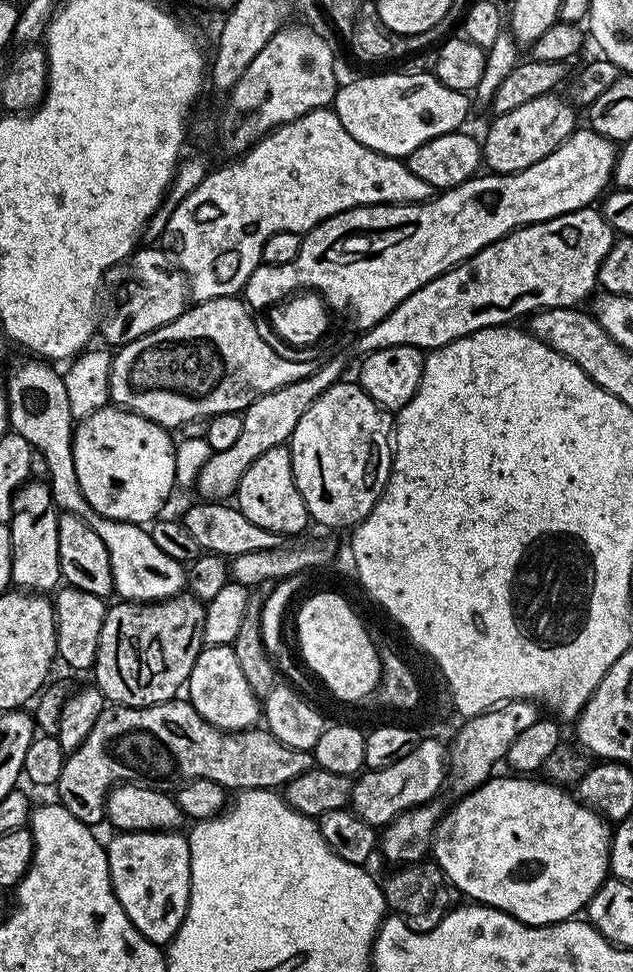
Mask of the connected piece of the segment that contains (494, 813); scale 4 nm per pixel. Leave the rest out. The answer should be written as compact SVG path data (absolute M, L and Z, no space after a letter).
M516 774L508 776L493 775L485 784L479 784L473 792L461 795L453 808L449 807L445 815L440 817L436 833L432 836L431 859L444 871L444 879L452 885L457 893L465 892L469 901L486 904L489 908L500 908L509 912L523 924L557 924L563 920L571 920L577 914L583 913L591 902L592 896L602 887L610 876L608 854L610 851L610 824L599 812L581 804L571 791L556 784L548 783L543 778L521 778Z

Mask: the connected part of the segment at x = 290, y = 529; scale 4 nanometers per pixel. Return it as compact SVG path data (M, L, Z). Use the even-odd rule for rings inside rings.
M287 447L266 450L262 458L258 458L242 474L242 482L236 487L235 503L242 514L254 522L254 526L262 526L262 530L270 530L281 537L296 538L307 524L310 517L302 502L302 494L298 494L298 486L292 473L292 453Z

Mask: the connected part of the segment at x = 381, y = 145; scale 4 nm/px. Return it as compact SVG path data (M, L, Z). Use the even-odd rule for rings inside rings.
M397 70L384 72L381 76L360 76L349 84L341 83L336 89L334 111L342 126L346 126L348 133L358 138L362 146L381 152L384 156L406 158L414 150L418 150L422 142L430 142L430 138L457 131L463 125L460 123L468 116L468 100L465 93L450 90L450 86L442 86L442 82L433 73L410 74Z

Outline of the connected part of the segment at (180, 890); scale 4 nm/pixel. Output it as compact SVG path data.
M183 831L174 832L121 832L115 833L112 841L107 841L108 869L112 879L112 889L130 922L153 944L167 945L182 926L190 898L190 846Z

